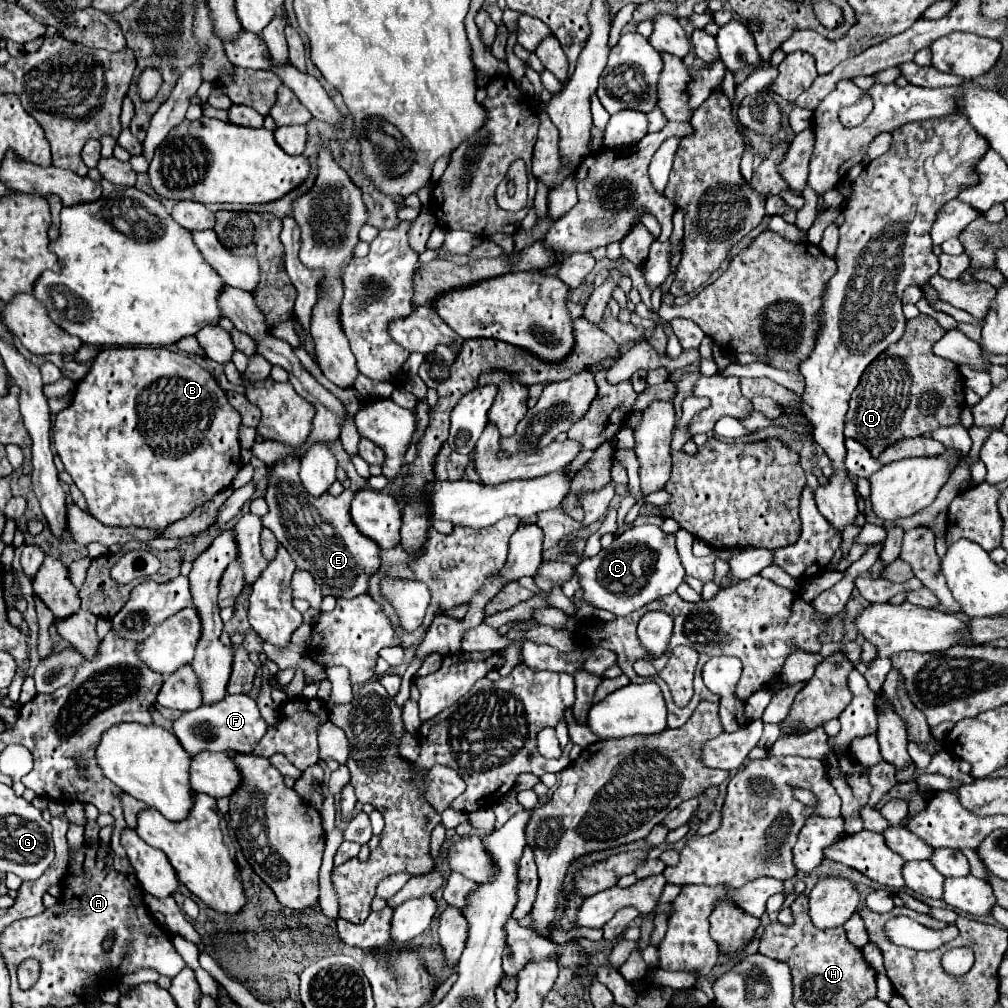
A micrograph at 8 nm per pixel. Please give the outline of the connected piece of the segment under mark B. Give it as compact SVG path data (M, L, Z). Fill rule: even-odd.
M104 348L92 362L90 372L76 384L74 398L66 410L56 416L54 422L54 450L64 462L66 472L86 498L90 514L104 526L136 526L136 528L166 528L168 524L186 518L194 508L208 502L214 494L228 488L236 472L242 466L240 442L238 442L240 414L230 406L224 390L218 386L214 376L198 366L192 358L172 352L168 348Z

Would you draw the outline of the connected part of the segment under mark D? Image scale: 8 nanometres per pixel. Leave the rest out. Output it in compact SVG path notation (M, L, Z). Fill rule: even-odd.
M920 314L908 320L904 338L884 350L884 354L864 370L860 384L852 392L844 424L846 438L854 438L878 458L880 452L902 438L924 436L940 426L958 424L960 410L966 406L964 390L958 390L962 388L962 376L954 362L938 358L932 352L932 346L944 332L932 316Z

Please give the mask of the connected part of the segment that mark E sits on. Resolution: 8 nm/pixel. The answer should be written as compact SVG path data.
M290 456L268 468L268 514L262 524L274 532L278 542L288 550L298 570L306 570L314 576L324 596L356 598L368 592L368 578L380 568L380 548L370 538L364 538L348 514L352 502L352 490L344 490L340 496L324 494L314 498L306 494L298 478L300 460Z

